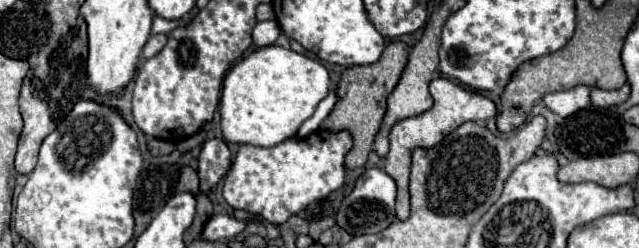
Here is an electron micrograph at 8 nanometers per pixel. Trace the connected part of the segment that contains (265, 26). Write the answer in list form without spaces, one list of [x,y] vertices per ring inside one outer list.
[[[260,21],[252,31],[252,39],[256,47],[266,47],[266,45],[272,45],[280,33],[282,31],[276,21]]]

